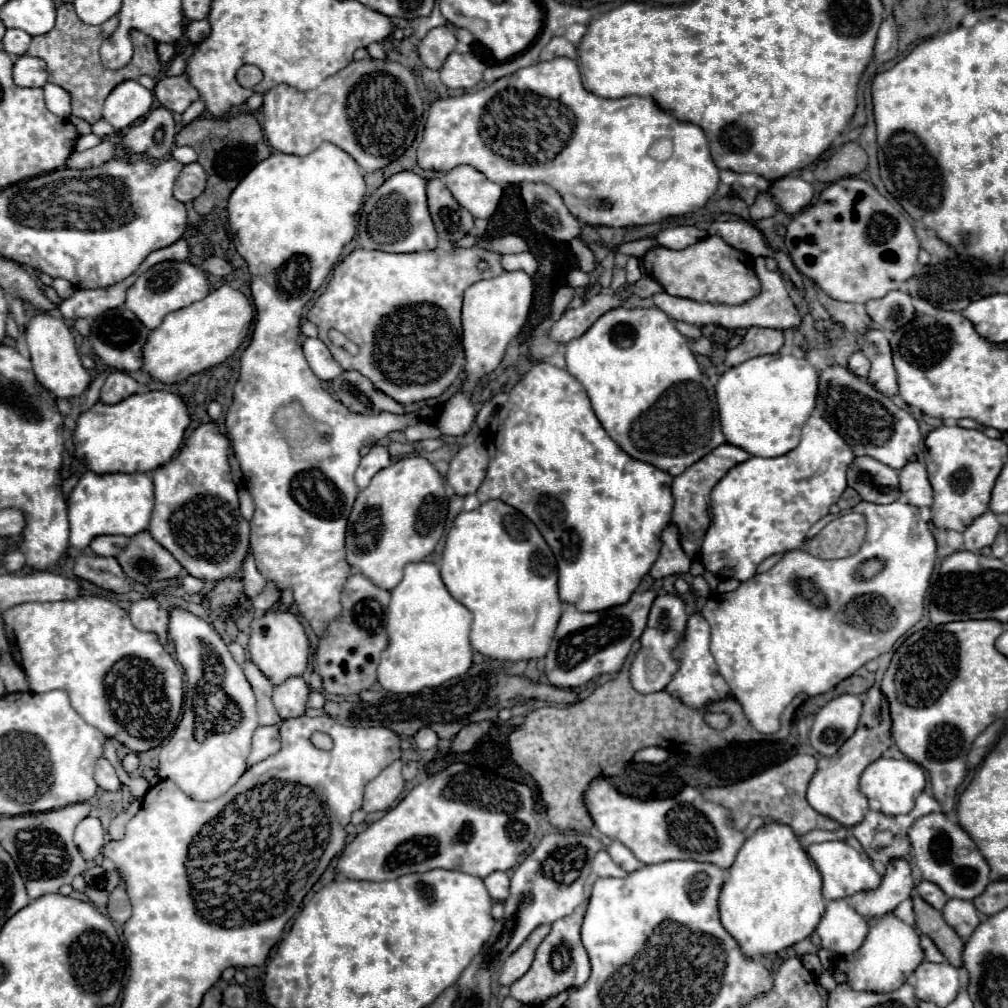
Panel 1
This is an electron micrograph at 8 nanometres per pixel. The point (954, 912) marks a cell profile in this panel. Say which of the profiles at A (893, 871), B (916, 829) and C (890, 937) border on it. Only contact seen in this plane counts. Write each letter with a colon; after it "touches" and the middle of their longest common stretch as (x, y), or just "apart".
A: apart
B: touches (961, 898)
C: apart

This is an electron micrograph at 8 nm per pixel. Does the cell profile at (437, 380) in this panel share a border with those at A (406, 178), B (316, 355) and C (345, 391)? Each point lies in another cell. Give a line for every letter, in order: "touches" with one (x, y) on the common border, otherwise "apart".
A: touches (398, 252)
B: touches (331, 353)
C: touches (377, 388)

